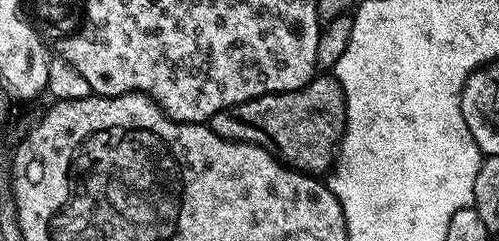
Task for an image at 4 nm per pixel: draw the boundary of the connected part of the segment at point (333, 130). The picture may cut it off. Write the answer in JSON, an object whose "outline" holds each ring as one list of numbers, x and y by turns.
{"outline":[[321,73,306,85,278,95,264,95,223,109,207,124,221,139,262,147,287,167,314,177,328,172,335,162,341,136,345,134,345,95,332,74]]}

